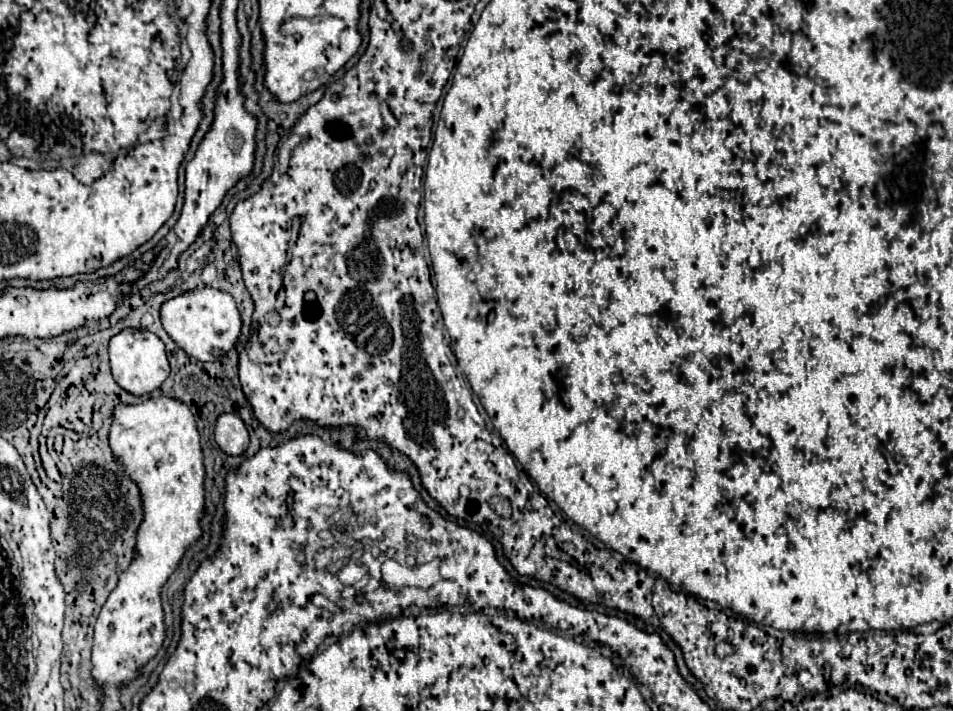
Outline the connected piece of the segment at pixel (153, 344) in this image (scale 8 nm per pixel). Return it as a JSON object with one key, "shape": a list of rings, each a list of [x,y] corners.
{"shape":[[[122,329],[120,333],[116,333],[108,341],[108,355],[116,383],[122,389],[128,389],[132,395],[144,395],[154,391],[170,373],[164,343],[154,333],[144,329]]]}

